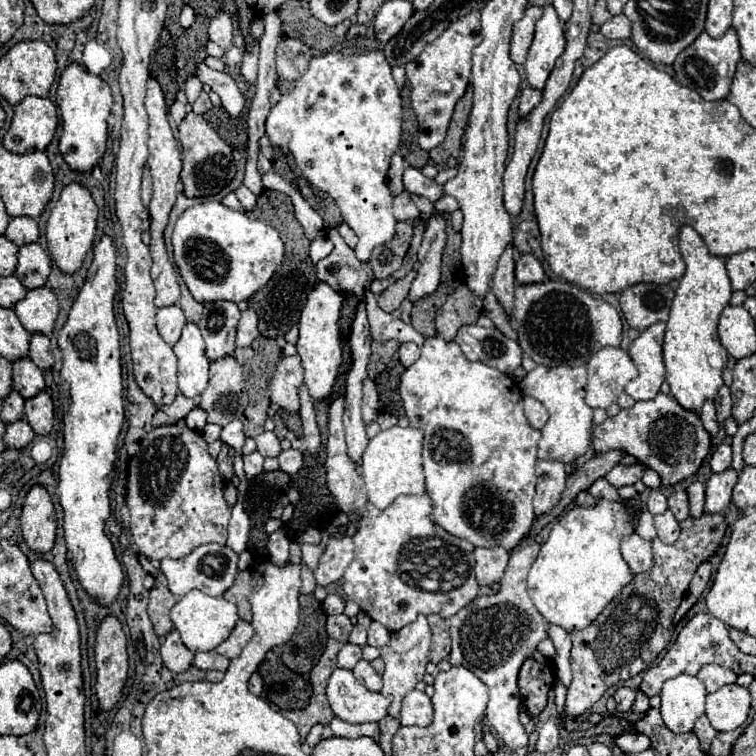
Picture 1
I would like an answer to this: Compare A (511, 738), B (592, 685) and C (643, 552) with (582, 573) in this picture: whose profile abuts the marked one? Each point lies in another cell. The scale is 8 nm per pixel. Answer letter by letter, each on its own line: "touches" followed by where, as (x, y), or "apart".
A: touches (528, 592)
B: touches (604, 608)
C: touches (621, 553)

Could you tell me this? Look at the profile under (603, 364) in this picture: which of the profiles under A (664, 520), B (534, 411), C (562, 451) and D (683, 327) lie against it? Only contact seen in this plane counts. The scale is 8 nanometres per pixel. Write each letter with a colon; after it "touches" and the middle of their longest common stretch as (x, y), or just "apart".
A: apart
B: apart
C: touches (585, 401)
D: apart

